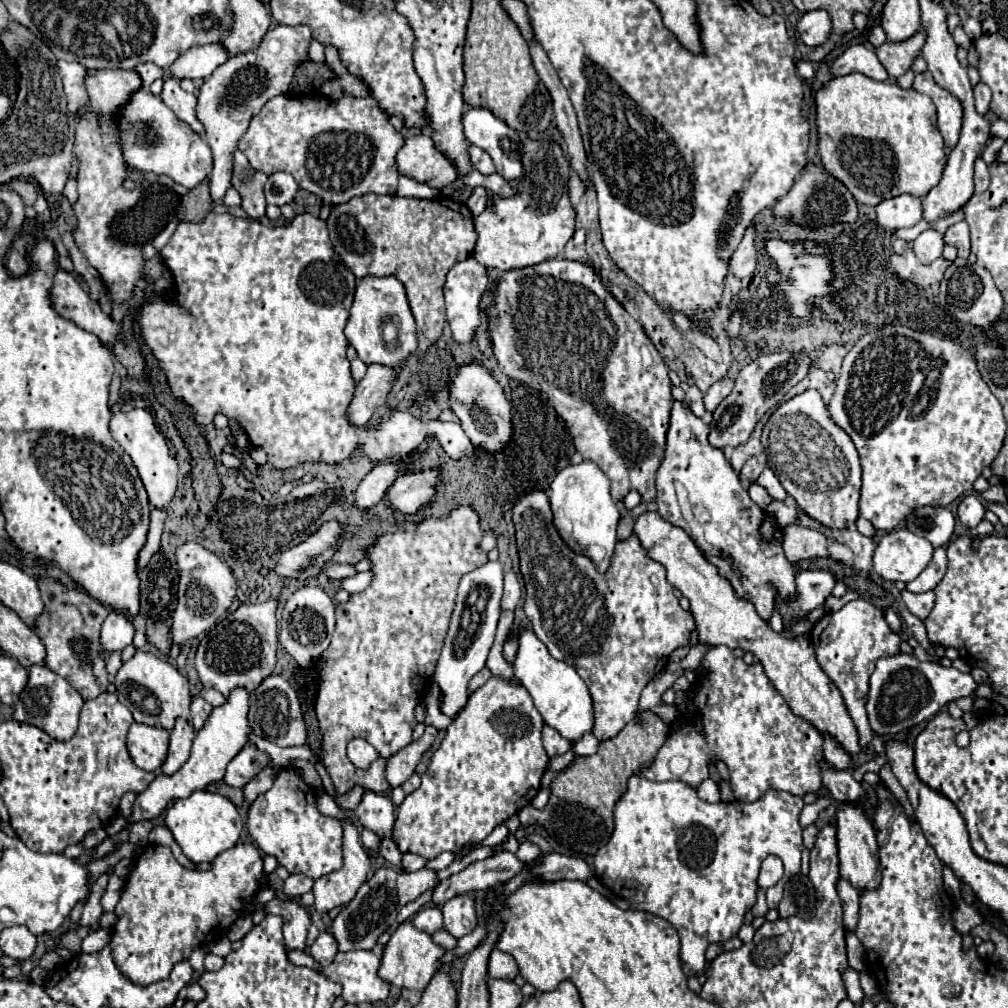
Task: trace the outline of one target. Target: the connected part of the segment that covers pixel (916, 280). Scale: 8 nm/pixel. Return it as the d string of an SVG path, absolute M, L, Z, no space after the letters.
M912 248L904 250L902 254L890 254L890 262L892 262L894 272L900 278L904 278L904 280L908 280L920 288L940 284L946 268L952 264L950 260L946 260L942 256L938 260L934 260L932 264L920 264L920 260L916 260Z

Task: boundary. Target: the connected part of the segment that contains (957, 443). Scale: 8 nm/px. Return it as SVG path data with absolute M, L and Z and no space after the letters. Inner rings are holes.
M884 326L878 332L864 334L854 344L854 348L844 358L842 374L836 380L836 392L834 392L834 396L832 396L830 404L828 404L828 412L830 412L832 420L834 420L834 424L838 424L852 438L858 454L860 454L862 467L860 516L870 520L882 532L894 530L918 506L948 506L950 502L954 502L956 498L960 498L962 494L972 490L974 480L998 456L998 452L1002 448L1002 442L1004 442L1004 434L1006 434L1006 420L1002 416L1002 406L1000 406L998 398L990 392L988 384L984 384L984 380L980 378L980 372L976 368L974 356L966 348L956 344L954 340L938 338L938 336L932 336L932 334L926 334L926 332L916 332L916 330L910 330L906 326ZM934 374L936 374L936 382L938 382L936 398L934 398Z

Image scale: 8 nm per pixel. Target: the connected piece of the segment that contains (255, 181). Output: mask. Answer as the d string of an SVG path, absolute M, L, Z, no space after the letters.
M236 150L234 152L234 172L232 172L232 186L240 192L242 196L242 208L248 212L250 218L258 220L264 216L266 210L266 200L262 186L266 182L266 174L260 170L254 170L248 162L248 158Z

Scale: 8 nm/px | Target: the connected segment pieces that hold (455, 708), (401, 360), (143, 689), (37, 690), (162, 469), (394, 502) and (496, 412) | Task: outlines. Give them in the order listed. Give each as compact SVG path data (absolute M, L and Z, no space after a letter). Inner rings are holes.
M486 562L462 576L450 628L434 672L434 680L442 690L442 712L450 718L454 718L464 708L468 700L468 682L486 664L488 652L494 644L498 618L500 618L500 598L502 598L502 564L500 562Z
M366 276L358 280L356 284L356 296L350 308L350 320L346 324L346 338L350 346L356 350L358 358L370 366L370 364L384 364L394 370L402 370L408 362L408 358L416 352L416 322L414 316L408 308L406 292L402 282L396 276ZM386 324L394 324L396 328L396 338L394 342L384 340L384 328Z
M136 650L136 654L120 666L114 678L114 686L118 700L132 712L136 722L172 730L176 716L190 720L192 692L188 680L174 666L170 666L152 652Z
M34 664L30 668L30 678L26 688L20 694L20 702L14 706L14 720L18 722L26 722L32 724L40 730L44 730L48 736L52 736L54 740L66 742L70 740L76 730L78 730L78 718L80 718L80 710L82 710L82 696L58 674L54 674L52 670L48 670L46 666Z
M134 408L128 412L116 412L110 420L110 432L114 440L122 446L122 450L132 458L144 488L148 492L150 506L164 508L172 502L176 492L176 476L178 476L178 462L168 454L168 444L164 436L156 430L156 422L152 414L144 408Z
M440 468L416 470L412 474L400 476L386 492L388 506L392 510L400 510L402 514L416 514L420 508L434 500L438 482Z
M480 362L466 364L450 384L450 408L460 418L460 424L474 446L484 452L504 452L512 442L512 416L510 402L504 398L502 386L494 380L492 372Z

